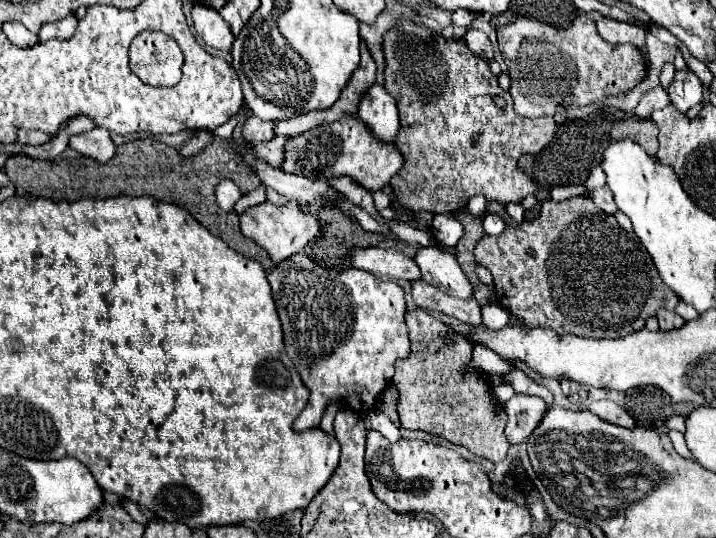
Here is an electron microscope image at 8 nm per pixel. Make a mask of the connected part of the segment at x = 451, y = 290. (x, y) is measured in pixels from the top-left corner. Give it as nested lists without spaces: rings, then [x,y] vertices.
[[[420,248],[414,262],[422,272],[422,280],[436,286],[440,292],[464,300],[472,296],[472,286],[452,252],[440,248]]]

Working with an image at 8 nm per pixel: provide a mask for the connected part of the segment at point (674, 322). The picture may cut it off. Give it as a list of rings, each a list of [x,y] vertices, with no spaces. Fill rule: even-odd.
[[[660,310],[658,314],[658,324],[660,324],[660,330],[676,330],[680,326],[684,326],[684,318],[680,318],[676,312],[668,312],[668,310]]]

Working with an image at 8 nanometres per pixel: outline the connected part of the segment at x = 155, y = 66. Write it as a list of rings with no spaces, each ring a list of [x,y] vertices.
[[[144,30],[132,42],[130,70],[150,86],[174,86],[182,76],[182,52],[174,39],[162,32]]]

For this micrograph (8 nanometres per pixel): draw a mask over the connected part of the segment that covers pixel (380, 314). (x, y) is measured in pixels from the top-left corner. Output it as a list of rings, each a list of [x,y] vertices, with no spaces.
[[[306,254],[290,256],[268,270],[268,282],[282,322],[286,354],[298,368],[302,382],[310,388],[310,398],[302,414],[294,422],[294,430],[302,432],[316,428],[322,420],[326,404],[342,398],[344,404],[364,416],[374,404],[380,392],[390,384],[396,360],[408,356],[410,340],[406,328],[406,300],[404,290],[390,280],[382,280],[362,270],[334,270],[312,262]]]

